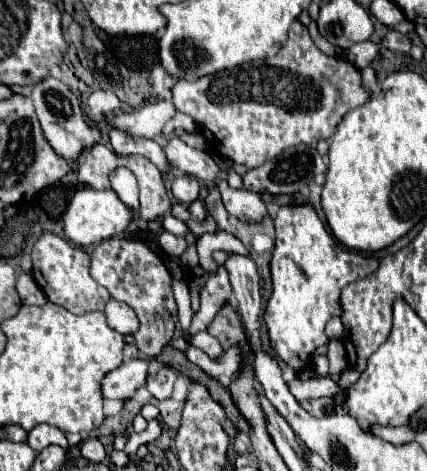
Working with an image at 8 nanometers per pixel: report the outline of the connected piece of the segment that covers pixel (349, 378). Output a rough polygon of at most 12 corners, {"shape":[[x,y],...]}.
{"shape":[[355,368],[343,370],[339,378],[339,388],[347,390],[361,376]]}

